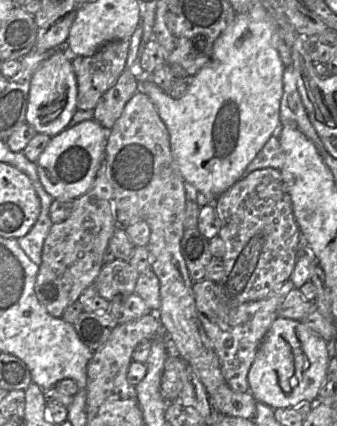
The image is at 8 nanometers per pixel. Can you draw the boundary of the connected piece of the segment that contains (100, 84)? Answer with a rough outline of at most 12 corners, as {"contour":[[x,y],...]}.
{"contour":[[129,39],[71,56],[77,110],[94,110],[126,69]]}

